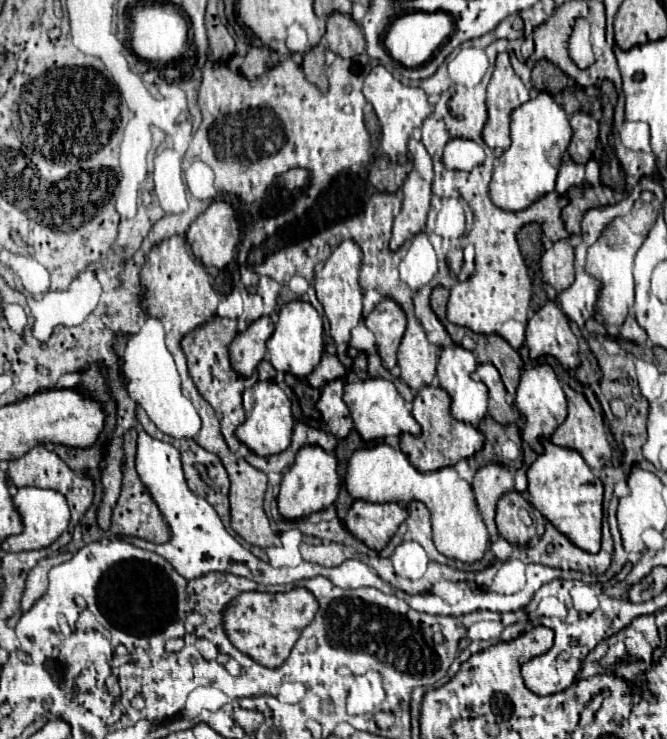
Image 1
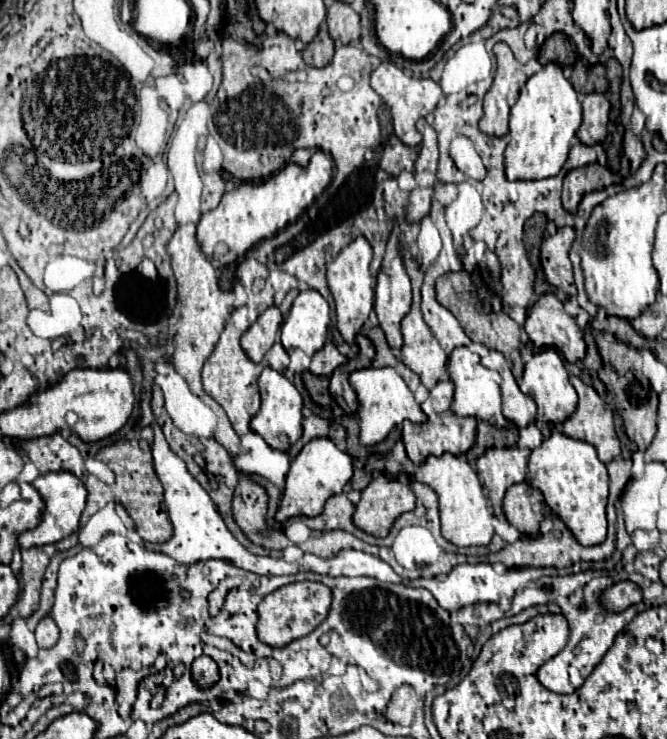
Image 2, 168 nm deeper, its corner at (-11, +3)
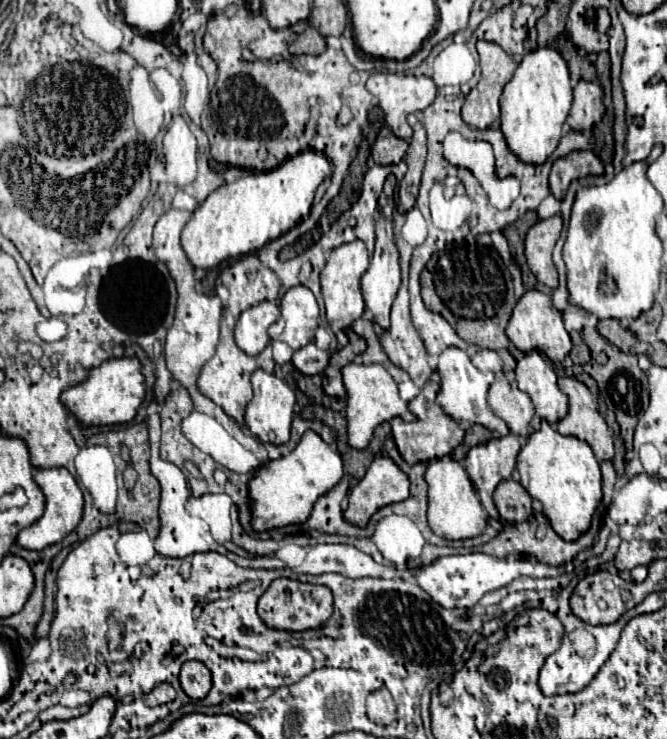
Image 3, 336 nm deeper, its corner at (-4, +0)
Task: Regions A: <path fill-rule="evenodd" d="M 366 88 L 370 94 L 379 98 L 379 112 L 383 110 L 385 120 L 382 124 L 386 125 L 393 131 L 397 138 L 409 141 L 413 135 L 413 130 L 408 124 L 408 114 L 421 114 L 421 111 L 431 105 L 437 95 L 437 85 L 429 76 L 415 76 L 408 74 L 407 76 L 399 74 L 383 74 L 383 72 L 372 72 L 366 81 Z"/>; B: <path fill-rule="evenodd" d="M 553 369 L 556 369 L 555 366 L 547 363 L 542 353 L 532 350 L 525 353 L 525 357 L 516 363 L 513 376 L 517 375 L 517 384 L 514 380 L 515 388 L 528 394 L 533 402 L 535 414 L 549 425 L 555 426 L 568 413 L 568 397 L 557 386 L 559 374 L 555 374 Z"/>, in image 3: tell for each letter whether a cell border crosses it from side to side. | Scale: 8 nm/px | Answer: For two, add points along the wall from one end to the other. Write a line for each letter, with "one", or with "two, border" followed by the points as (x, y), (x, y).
A: one
B: one

